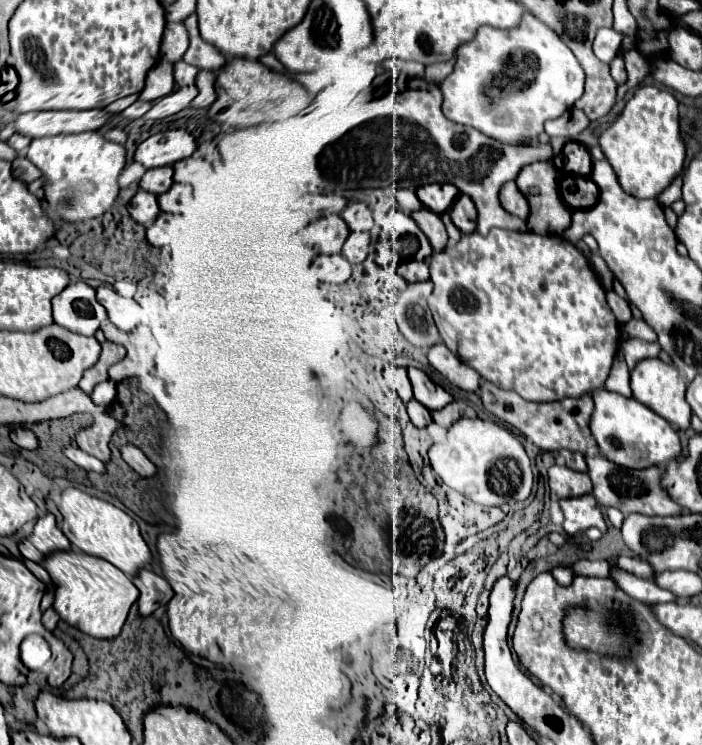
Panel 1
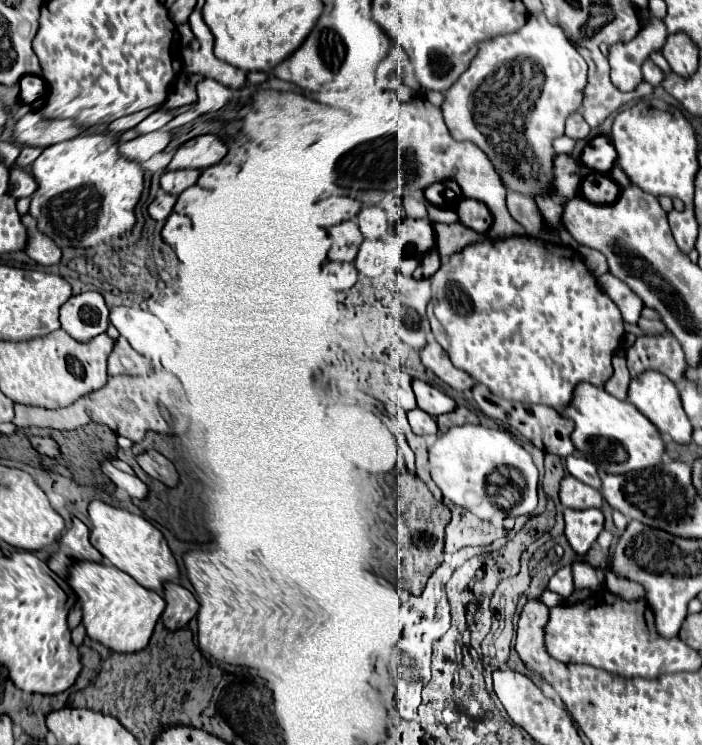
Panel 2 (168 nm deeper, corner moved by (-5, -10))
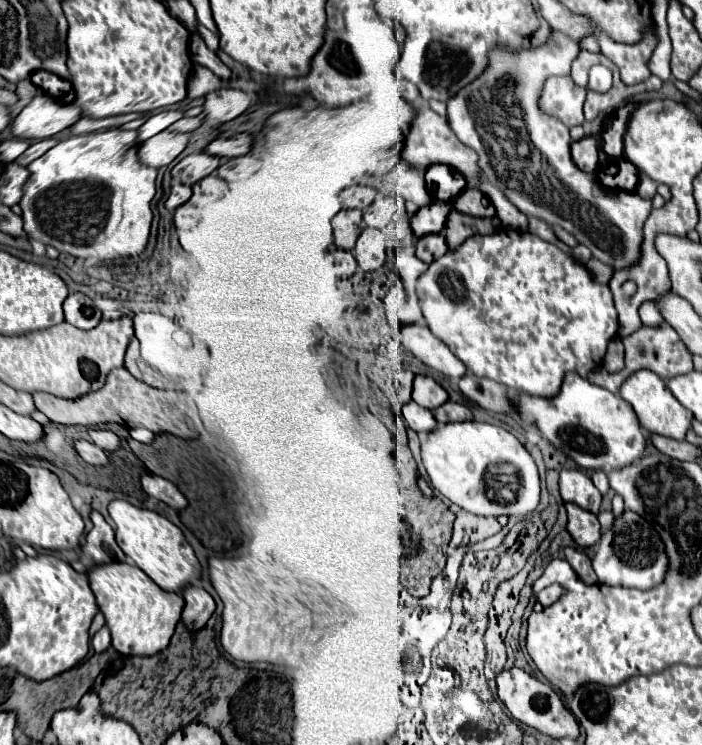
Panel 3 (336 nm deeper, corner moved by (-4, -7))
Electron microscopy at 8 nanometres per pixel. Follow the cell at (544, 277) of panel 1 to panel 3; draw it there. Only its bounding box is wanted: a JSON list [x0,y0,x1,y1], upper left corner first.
[416,229,618,397]

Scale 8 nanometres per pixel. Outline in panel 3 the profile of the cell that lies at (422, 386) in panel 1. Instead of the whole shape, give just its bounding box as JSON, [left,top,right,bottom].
[412,375,448,409]

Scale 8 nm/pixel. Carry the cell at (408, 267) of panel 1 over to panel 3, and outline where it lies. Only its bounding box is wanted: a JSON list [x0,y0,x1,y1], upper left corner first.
[416,233,448,263]

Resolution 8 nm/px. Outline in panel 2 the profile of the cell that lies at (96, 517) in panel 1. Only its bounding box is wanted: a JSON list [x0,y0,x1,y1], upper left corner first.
[89,500,179,594]

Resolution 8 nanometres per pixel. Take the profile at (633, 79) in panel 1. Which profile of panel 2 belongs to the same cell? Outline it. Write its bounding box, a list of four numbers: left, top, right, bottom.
[643,60,663,86]

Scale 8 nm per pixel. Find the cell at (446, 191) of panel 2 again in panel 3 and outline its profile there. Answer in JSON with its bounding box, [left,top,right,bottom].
[426,165,466,201]

